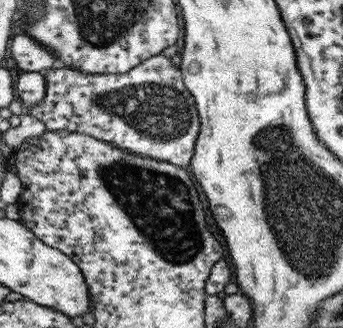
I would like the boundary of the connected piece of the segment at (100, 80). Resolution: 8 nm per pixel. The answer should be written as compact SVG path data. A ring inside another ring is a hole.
M159 54L130 69L127 73L97 73L85 75L71 67L57 66L45 75L46 93L26 113L41 121L49 132L81 133L105 141L135 156L169 163L187 168L194 155L194 147L200 131L200 117L194 98L185 87L182 71L171 62L171 58Z

